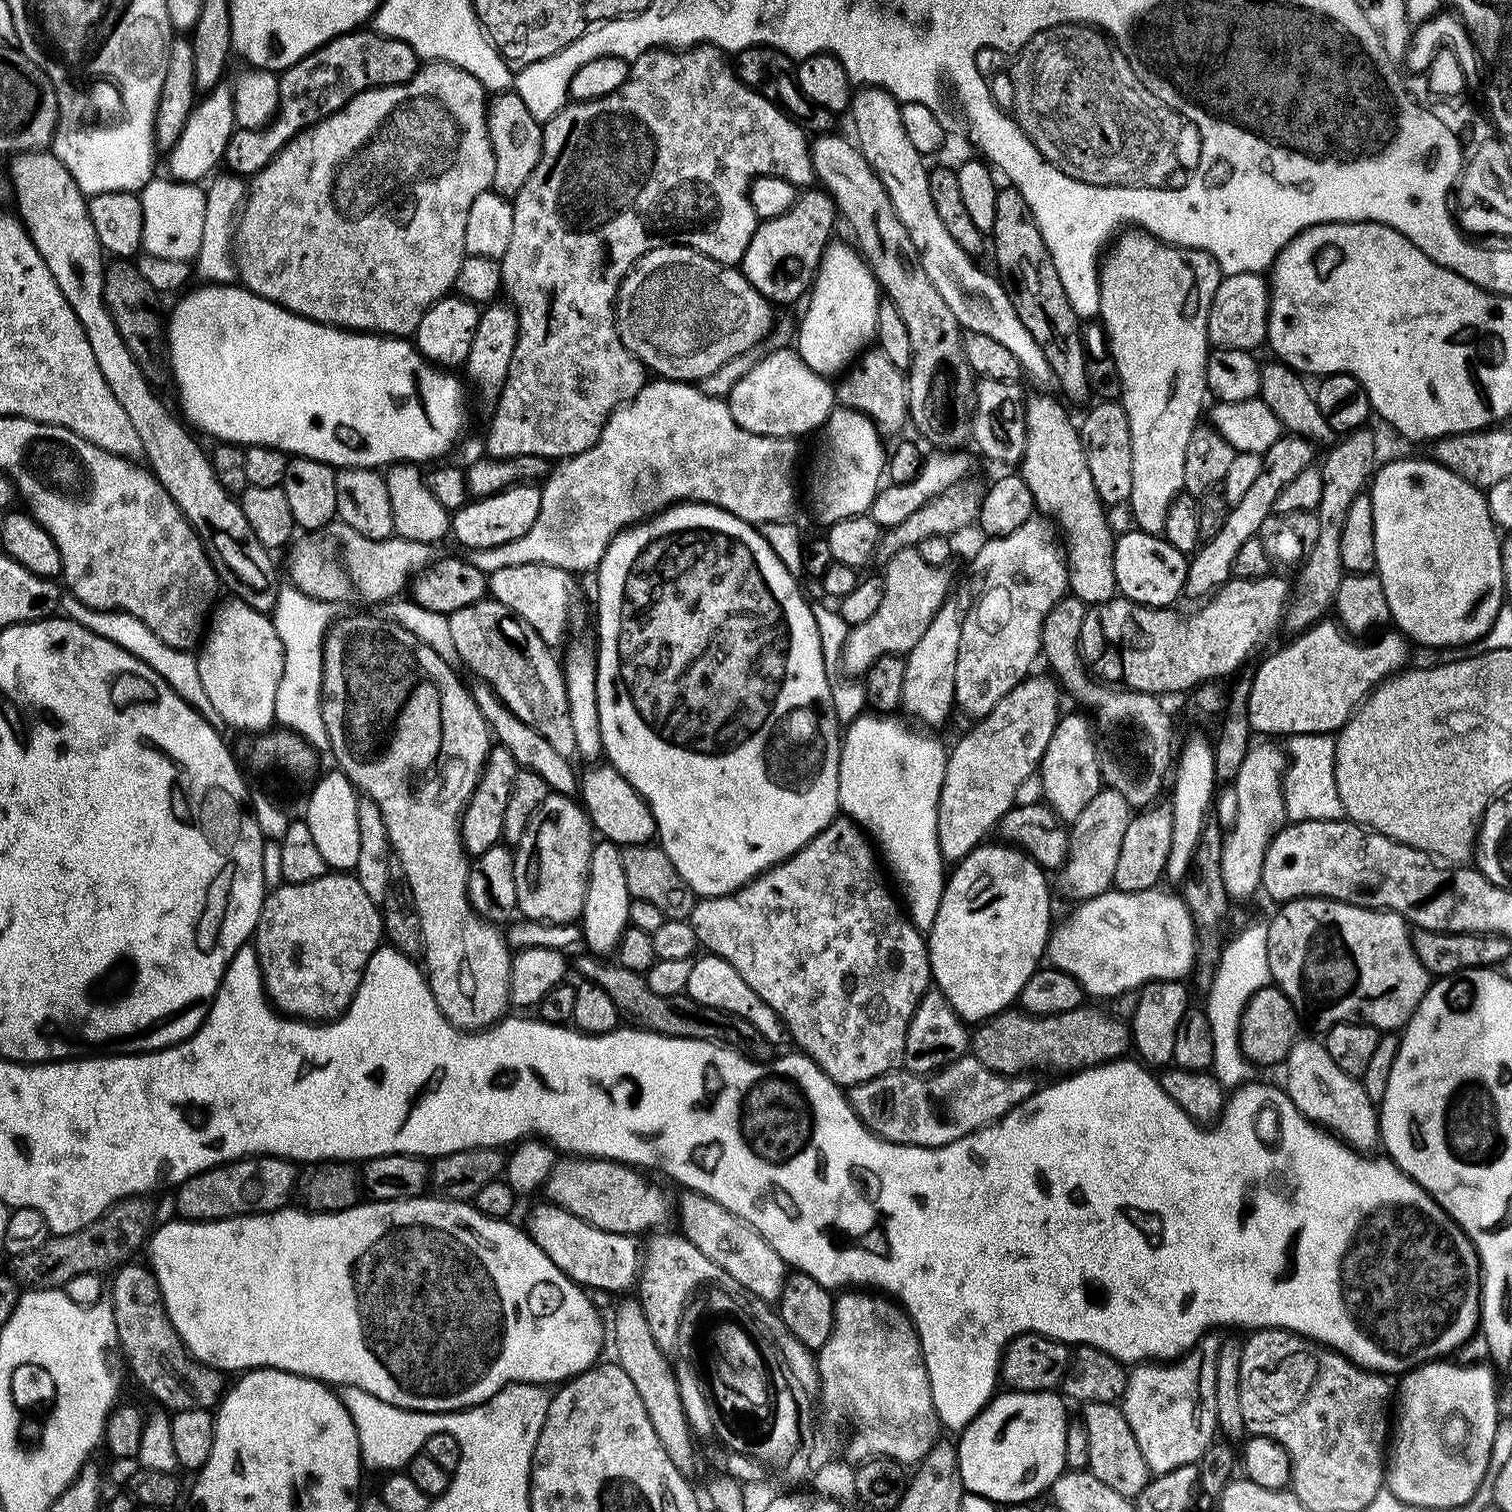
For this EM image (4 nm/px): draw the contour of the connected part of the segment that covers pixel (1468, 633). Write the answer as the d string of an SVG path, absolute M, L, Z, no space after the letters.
M1431 458L1381 463L1370 481L1371 492L1370 548L1382 590L1386 590L1391 623L1409 641L1417 640L1428 648L1483 641L1506 599L1500 557L1502 540L1496 537L1498 529L1488 513L1485 493Z

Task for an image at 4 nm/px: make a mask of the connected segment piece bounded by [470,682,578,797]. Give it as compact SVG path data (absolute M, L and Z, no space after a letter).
M476 682L476 685L471 685L470 691L482 718L488 723L495 743L510 750L519 767L534 770L536 774L541 775L553 793L570 797L577 795L578 772L572 769L573 761L569 757L558 754L558 750L554 750L554 746L550 746L550 742L546 742L546 738L542 738L542 734L538 734L534 726L526 726L526 722L522 722L518 714L514 714L504 705L502 698L498 698L498 694L489 684Z

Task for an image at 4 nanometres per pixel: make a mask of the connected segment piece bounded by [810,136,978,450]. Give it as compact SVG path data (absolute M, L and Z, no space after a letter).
M820 136L810 144L810 159L816 168L816 180L826 189L829 196L836 201L841 217L848 219L848 224L856 234L855 247L862 254L865 262L872 268L873 274L882 289L883 295L898 306L906 330L910 330L910 346L914 346L912 367L907 369L908 415L911 427L916 427L930 443L940 450L960 450L964 443L972 440L972 413L976 411L976 389L978 380L969 364L970 356L966 351L966 340L962 335L960 324L955 320L953 311L946 306L945 299L926 276L902 219L898 216L886 186L880 181L860 149L851 139L844 136Z

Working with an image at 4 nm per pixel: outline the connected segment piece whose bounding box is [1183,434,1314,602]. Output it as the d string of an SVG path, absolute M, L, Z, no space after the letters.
M1284 434L1278 442L1274 442L1274 446L1270 446L1268 452L1263 453L1264 465L1258 478L1254 480L1254 486L1250 486L1250 490L1237 504L1229 507L1228 516L1222 523L1222 530L1214 537L1205 539L1187 561L1188 573L1183 588L1185 597L1189 596L1192 600L1198 600L1197 602L1203 601L1219 592L1233 579L1236 555L1248 539L1259 533L1263 520L1273 511L1278 494L1302 469L1313 467L1312 448L1313 441L1305 440L1303 436Z

